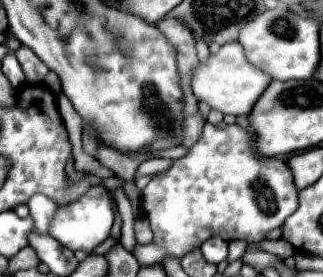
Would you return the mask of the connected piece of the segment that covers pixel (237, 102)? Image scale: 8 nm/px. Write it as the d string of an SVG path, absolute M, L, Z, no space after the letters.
M234 41L234 43L222 45L216 55L210 55L206 65L200 65L196 69L196 77L192 79L192 91L198 97L198 101L206 101L212 109L218 109L230 115L248 115L248 111L252 111L252 107L266 91L270 81L272 77L266 71L254 67L246 59L242 45Z

